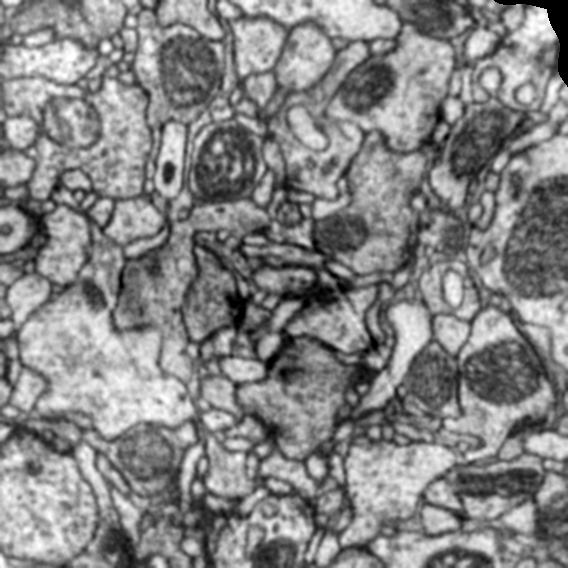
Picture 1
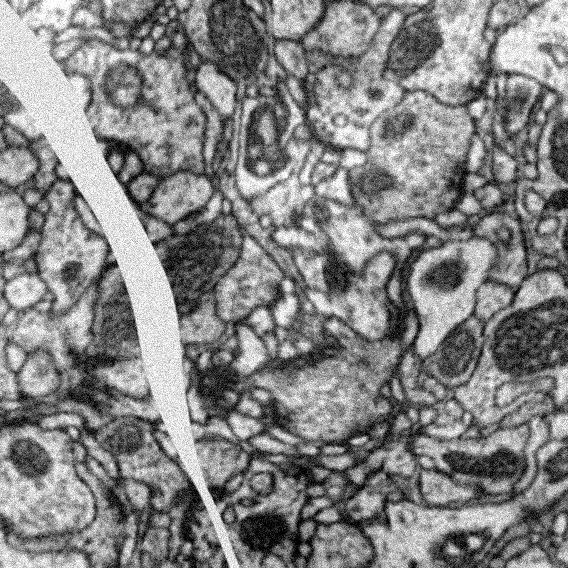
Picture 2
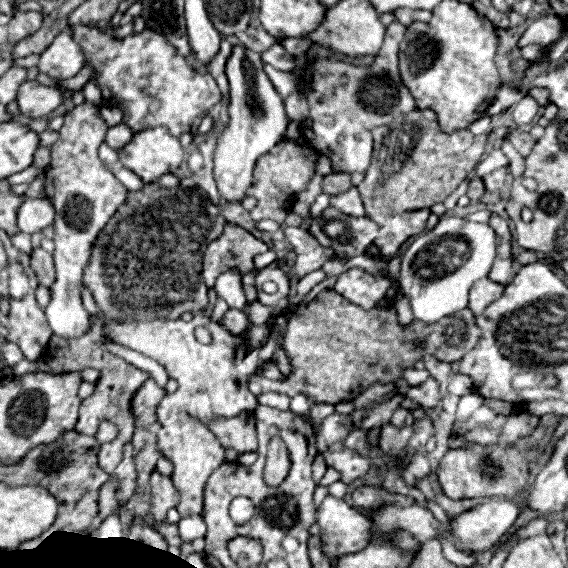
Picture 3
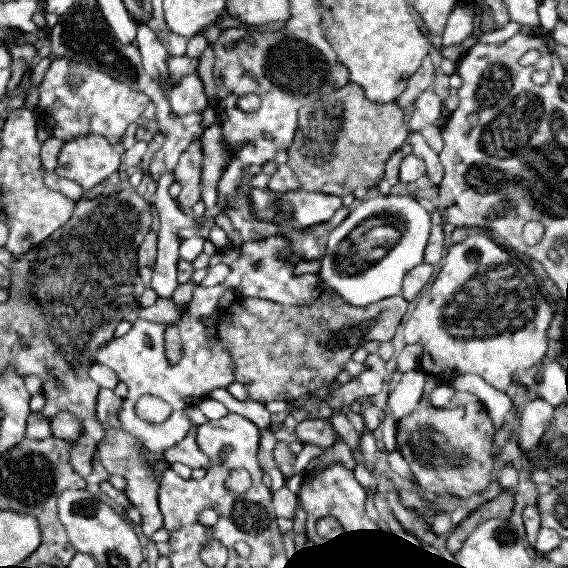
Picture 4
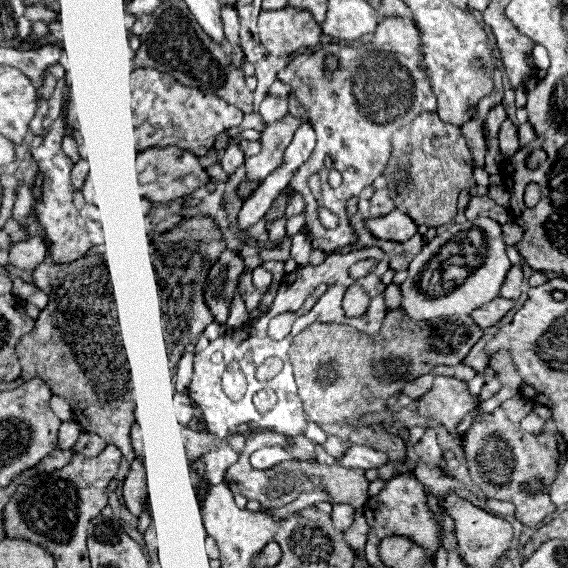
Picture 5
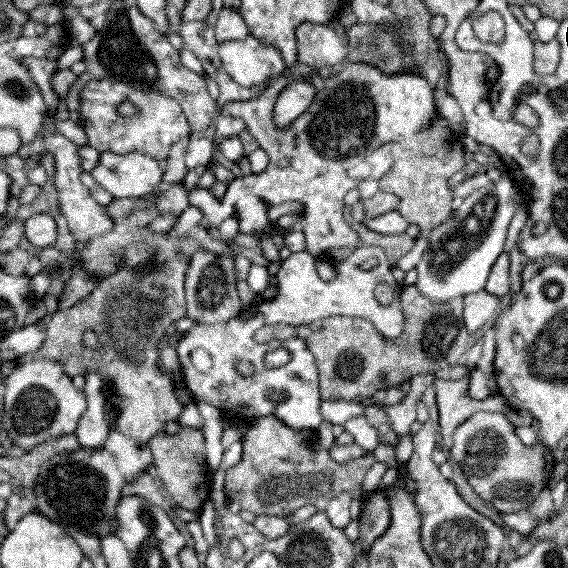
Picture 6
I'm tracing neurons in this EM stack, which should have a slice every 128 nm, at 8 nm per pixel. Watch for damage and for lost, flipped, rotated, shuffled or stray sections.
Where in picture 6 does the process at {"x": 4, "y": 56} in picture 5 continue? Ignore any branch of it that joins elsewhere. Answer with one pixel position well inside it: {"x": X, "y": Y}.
{"x": 41, "y": 71}

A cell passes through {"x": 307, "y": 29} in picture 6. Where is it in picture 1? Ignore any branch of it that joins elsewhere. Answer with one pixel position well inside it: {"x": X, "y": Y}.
{"x": 309, "y": 53}

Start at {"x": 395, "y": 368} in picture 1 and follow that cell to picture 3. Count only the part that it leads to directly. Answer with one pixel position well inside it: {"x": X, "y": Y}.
{"x": 435, "y": 294}

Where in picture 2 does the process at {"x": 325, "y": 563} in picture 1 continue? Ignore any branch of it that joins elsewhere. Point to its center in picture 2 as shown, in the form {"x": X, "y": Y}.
{"x": 330, "y": 515}

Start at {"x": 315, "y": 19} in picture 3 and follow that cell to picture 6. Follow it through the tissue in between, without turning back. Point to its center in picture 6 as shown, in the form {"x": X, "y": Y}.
{"x": 250, "y": 63}

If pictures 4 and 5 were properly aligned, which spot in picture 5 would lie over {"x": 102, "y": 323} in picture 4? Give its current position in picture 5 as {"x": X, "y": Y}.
{"x": 173, "y": 348}

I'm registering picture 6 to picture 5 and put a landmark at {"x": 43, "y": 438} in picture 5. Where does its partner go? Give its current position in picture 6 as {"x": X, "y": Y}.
{"x": 66, "y": 414}

